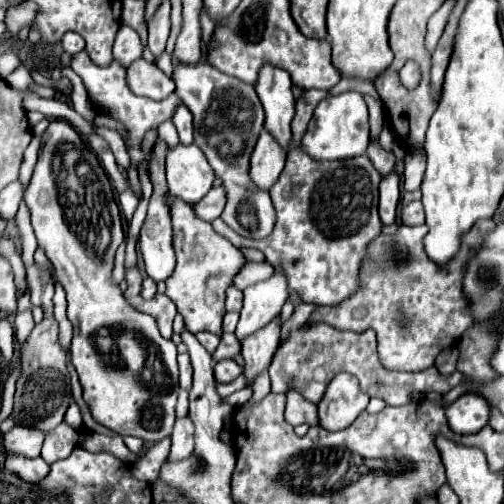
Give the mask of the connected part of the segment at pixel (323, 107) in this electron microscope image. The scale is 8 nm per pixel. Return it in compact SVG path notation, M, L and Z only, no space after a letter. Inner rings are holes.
M347 91L341 95L325 97L315 113L313 119L301 139L301 147L305 147L307 155L315 161L335 161L335 159L351 159L365 155L369 143L369 121L367 121L367 105L363 95L357 91Z

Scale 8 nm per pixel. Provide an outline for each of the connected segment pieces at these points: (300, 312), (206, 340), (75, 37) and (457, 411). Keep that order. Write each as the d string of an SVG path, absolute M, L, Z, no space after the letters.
M301 303L301 305L293 311L291 319L281 327L281 337L287 337L287 335L289 335L289 331L291 331L291 329L297 329L299 325L305 325L305 323L309 321L309 317L311 317L311 313L313 313L315 309L317 309L315 305Z
M203 331L203 333L197 333L197 339L209 353L213 353L217 349L217 345L219 345L219 335L215 335L215 333L205 333Z
M69 31L69 33L63 35L61 45L63 45L63 51L67 51L69 55L75 55L75 53L79 53L79 51L85 49L83 37L79 33L73 33L73 31Z
M469 391L447 407L447 421L453 433L469 435L481 431L489 421L489 403L483 395Z

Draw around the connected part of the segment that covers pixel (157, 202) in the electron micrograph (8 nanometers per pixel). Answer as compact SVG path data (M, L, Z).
M159 141L157 145L157 157L151 161L149 173L151 173L151 181L153 181L153 195L151 195L151 203L149 203L149 211L147 211L147 219L143 223L141 229L141 255L145 261L145 271L147 275L155 281L167 281L167 277L173 273L175 267L175 253L173 253L173 245L171 245L171 215L169 215L169 207L167 207L167 183L165 183L165 159L167 154L167 143Z

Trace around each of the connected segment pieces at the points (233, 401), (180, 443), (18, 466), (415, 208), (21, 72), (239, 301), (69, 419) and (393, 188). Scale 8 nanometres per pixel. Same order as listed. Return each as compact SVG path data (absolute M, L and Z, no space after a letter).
M245 387L245 389L241 389L241 391L235 391L235 393L227 395L227 397L223 399L223 403L229 403L231 407L241 407L241 405L245 405L249 399L251 399L251 387Z
M189 417L175 421L175 429L173 429L171 439L173 439L173 443L171 443L169 461L187 459L187 455L191 455L191 451L195 447L193 445L193 423Z
M9 455L5 459L5 469L17 473L21 479L25 479L29 483L37 483L47 475L49 465L41 457L27 459L25 455Z
M413 201L407 207L403 207L401 219L403 219L405 225L423 225L425 223L425 213L423 213L421 201Z
M21 65L21 67L19 67L19 69L15 69L11 75L7 75L7 77L5 77L5 81L7 81L11 87L15 87L15 89L29 91L29 83L31 83L33 79L31 79L29 71Z
M231 285L227 289L227 311L241 311L241 305L243 305L243 293Z
M71 403L69 405L69 409L67 409L67 413L65 413L65 423L67 425L71 425L73 429L81 429L81 413L79 413L79 407L77 407L77 403Z
M395 173L383 177L379 185L379 217L383 225L393 225L399 203L399 177Z

